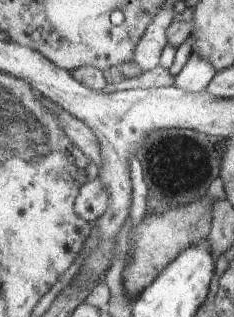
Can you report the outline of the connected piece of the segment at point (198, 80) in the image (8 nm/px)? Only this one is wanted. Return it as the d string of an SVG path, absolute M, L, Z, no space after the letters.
M193 54L175 77L175 85L189 93L202 93L208 89L217 72L210 60Z

